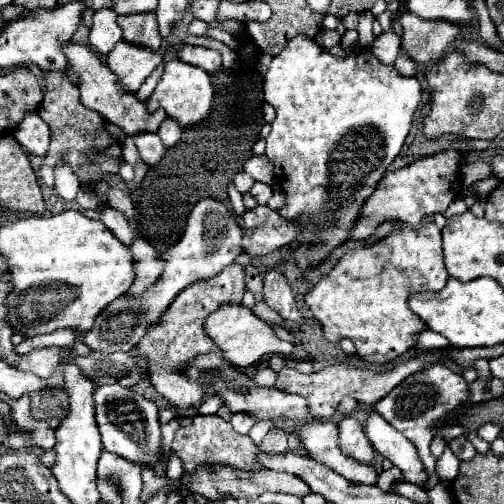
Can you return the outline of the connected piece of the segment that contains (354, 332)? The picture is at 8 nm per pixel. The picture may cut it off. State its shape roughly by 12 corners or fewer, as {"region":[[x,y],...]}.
{"region":[[441,230],[343,256],[305,304],[369,362],[415,348],[411,292],[449,280]]}

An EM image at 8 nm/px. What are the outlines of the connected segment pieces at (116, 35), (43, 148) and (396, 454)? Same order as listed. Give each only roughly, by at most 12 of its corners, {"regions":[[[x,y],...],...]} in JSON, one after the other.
{"regions":[[[111,8],[93,14],[91,48],[107,56],[123,32]],[[37,110],[25,112],[11,136],[25,152],[45,156],[49,128]],[[371,412],[363,430],[373,448],[421,486],[429,478],[417,448]]]}

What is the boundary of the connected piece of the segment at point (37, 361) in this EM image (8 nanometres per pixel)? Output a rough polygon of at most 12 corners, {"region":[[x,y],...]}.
{"region":[[59,346],[21,356],[19,370],[47,378],[63,362]]}

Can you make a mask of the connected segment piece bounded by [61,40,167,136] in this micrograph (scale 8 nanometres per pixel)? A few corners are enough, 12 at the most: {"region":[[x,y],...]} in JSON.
{"region":[[63,42],[81,102],[127,136],[157,132],[159,108],[125,92],[89,46]]}

